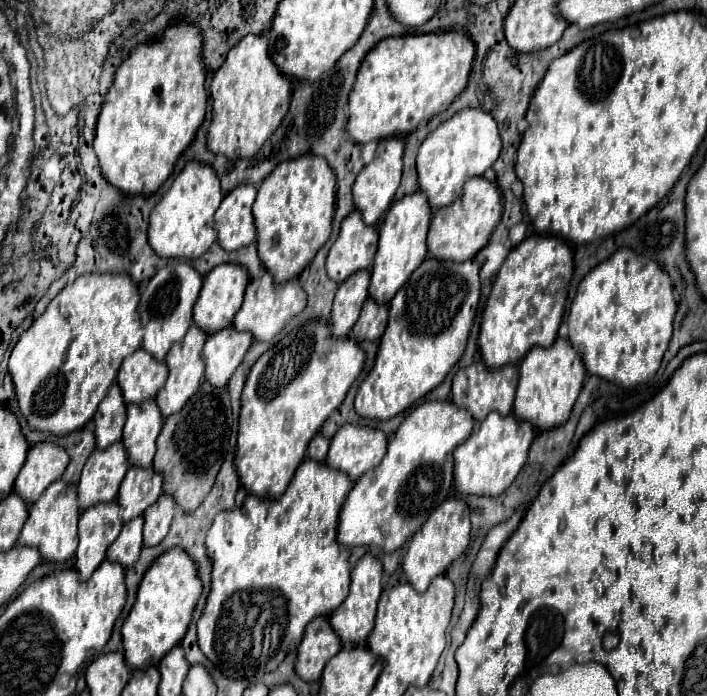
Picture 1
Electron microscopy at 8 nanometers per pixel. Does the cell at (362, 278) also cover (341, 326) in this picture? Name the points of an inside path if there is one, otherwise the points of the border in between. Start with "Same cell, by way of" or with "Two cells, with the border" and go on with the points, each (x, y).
Same cell, by way of (348, 322)

